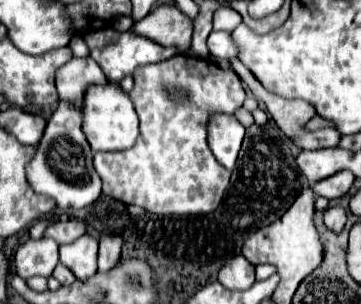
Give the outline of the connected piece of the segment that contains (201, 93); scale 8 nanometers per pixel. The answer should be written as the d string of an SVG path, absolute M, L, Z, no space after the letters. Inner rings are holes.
M179 54L163 62L139 66L133 72L135 86L129 92L131 102L139 116L139 138L131 150L119 150L119 152L97 152L93 156L95 170L99 172L103 180L103 194L121 200L125 204L135 204L145 208L153 214L207 214L213 212L229 186L231 172L223 168L215 156L211 154L207 146L207 120L213 112L227 112L233 114L245 100L245 90L241 86L239 76L233 70L223 70L215 62L209 62L205 58L195 58L191 54ZM179 86L187 92L185 102L173 102L167 98L169 88Z

